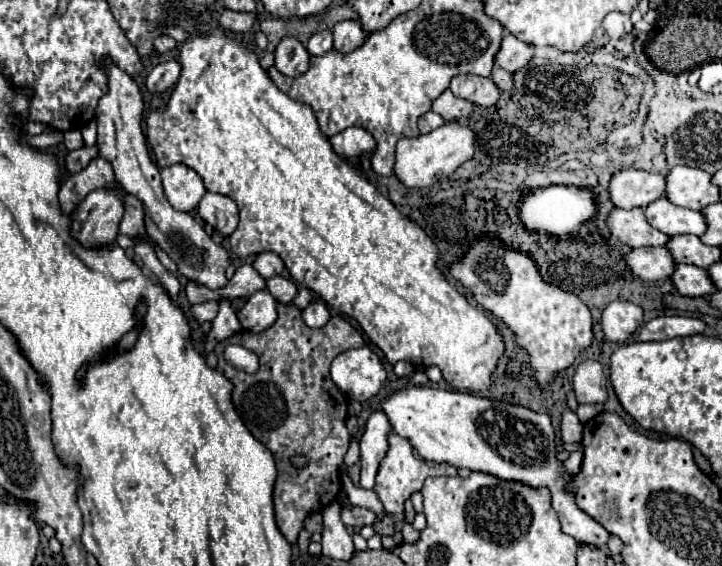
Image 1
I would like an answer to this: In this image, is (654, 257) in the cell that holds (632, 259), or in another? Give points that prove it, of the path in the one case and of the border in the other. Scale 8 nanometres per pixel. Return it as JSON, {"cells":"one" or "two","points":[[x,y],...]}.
{"cells":"one","points":[[643,259]]}

